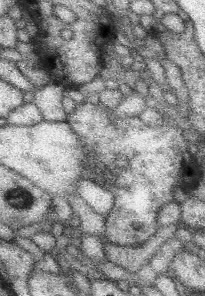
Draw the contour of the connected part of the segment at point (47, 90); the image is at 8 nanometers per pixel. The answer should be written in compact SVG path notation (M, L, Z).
M55 81L48 82L41 88L35 89L32 103L40 110L42 120L45 122L63 122L66 120L66 112L62 107L61 95L65 87Z

